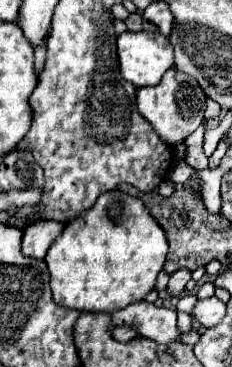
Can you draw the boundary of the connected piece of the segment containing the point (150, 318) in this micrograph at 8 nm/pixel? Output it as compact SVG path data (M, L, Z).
M138 301L128 305L126 309L114 311L112 323L116 327L132 327L138 335L154 339L158 343L170 343L170 341L184 341L194 345L200 339L198 331L180 333L176 329L176 311L166 307L156 307L148 301Z

